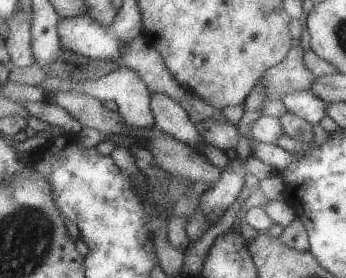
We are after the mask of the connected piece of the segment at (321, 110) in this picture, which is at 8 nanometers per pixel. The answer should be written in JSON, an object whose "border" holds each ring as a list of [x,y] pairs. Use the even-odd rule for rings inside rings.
{"border":[[[309,89],[303,92],[292,92],[282,96],[282,103],[289,112],[306,120],[309,124],[317,124],[327,116],[328,104],[322,101]]]}

